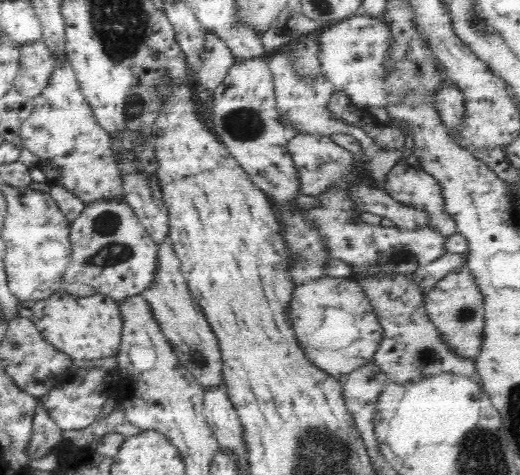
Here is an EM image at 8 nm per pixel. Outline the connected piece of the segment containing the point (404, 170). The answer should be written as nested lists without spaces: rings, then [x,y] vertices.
[[[414,154],[408,158],[400,159],[392,167],[390,173],[386,175],[386,182],[383,184],[383,187],[384,191],[388,192],[392,198],[403,205],[414,207],[419,211],[426,211],[430,215],[428,225],[438,230],[442,235],[450,237],[457,232],[456,220],[446,211],[445,199],[442,195],[442,186],[434,176],[424,171],[424,168],[420,165],[418,158]]]

